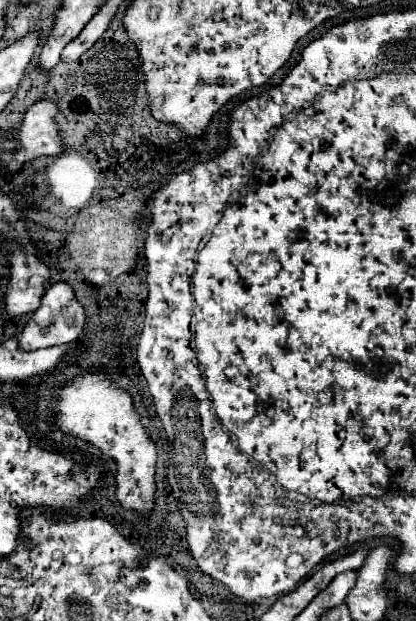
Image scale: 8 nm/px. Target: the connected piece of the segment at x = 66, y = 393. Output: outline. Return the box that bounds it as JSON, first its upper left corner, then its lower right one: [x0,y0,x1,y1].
[56,374,156,512]

